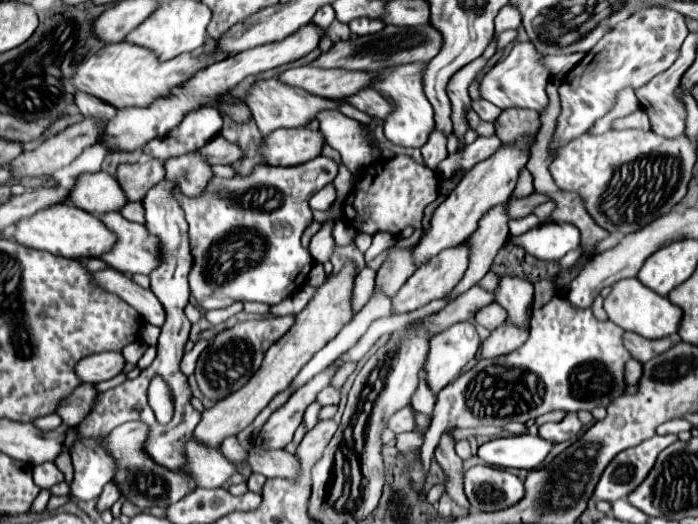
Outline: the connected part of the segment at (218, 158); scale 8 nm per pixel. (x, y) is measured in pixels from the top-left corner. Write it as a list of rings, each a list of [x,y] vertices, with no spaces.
[[[218,134],[214,140],[210,140],[200,154],[210,164],[234,164],[236,160],[244,158],[244,150],[236,142],[228,142],[222,134]]]

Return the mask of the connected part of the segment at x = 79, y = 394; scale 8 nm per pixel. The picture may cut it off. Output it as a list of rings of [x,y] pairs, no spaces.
[[[82,384],[80,388],[76,388],[76,392],[72,392],[72,396],[68,396],[68,400],[64,400],[64,404],[60,404],[58,416],[64,420],[64,424],[78,426],[94,408],[96,398],[96,384]]]

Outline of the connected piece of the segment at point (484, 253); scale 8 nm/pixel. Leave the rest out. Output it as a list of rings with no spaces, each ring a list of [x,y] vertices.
[[[502,202],[498,206],[494,206],[492,210],[488,210],[478,224],[478,230],[470,236],[470,266],[466,270],[466,276],[462,278],[462,282],[452,290],[450,296],[460,296],[462,292],[466,292],[468,288],[472,288],[488,270],[490,264],[496,256],[496,252],[504,246],[506,238],[508,238],[508,202]]]

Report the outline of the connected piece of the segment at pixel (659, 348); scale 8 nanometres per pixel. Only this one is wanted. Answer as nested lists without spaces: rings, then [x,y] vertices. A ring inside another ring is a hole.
[[[624,332],[622,334],[622,344],[624,348],[630,352],[632,358],[636,358],[638,362],[644,362],[644,360],[650,360],[652,356],[656,356],[658,352],[666,352],[668,348],[672,348],[674,344],[680,342],[680,336],[678,334],[670,334],[670,336],[664,336],[664,338],[658,338],[658,340],[648,340],[648,338],[642,338],[638,334],[632,334],[632,332]]]

